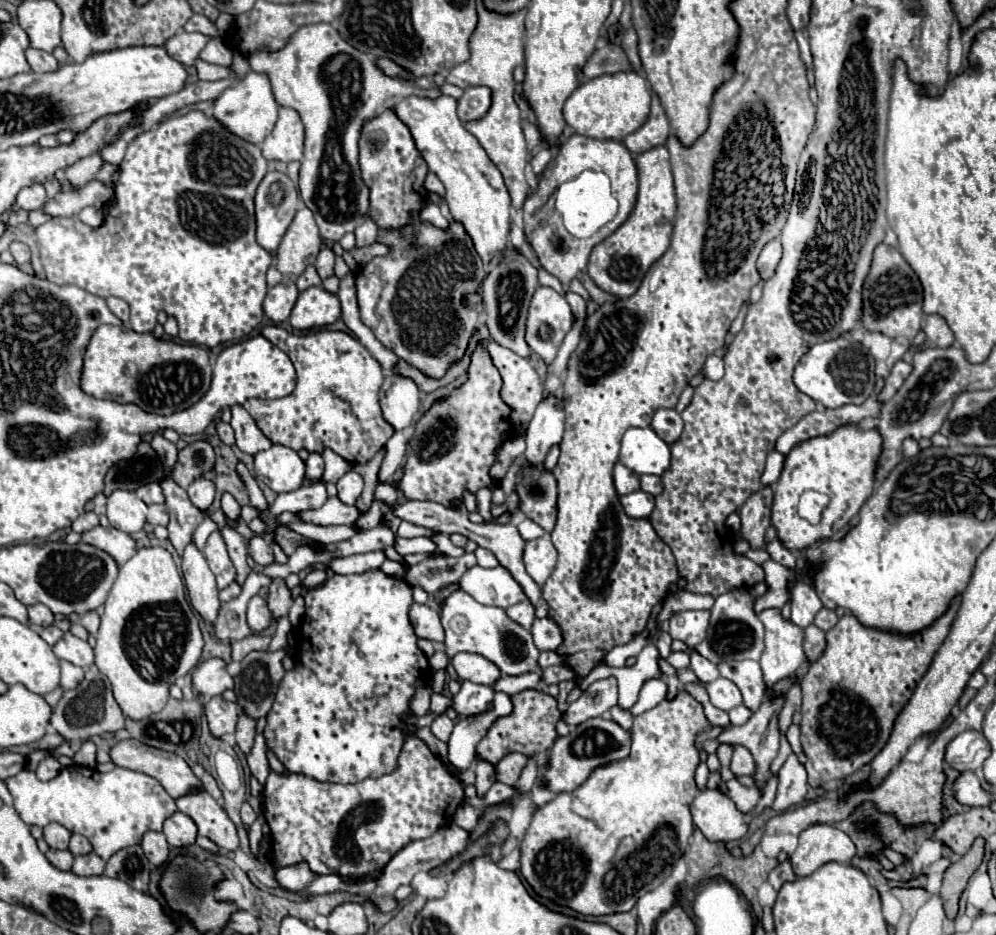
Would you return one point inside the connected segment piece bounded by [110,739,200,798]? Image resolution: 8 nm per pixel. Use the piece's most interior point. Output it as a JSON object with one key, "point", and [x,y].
{"point":[169,769]}

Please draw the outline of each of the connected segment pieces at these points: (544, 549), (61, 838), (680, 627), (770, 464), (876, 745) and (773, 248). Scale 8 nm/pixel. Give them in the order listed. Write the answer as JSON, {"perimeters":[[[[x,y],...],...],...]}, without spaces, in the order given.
{"perimeters":[[[[544,534],[542,538],[530,540],[524,546],[524,566],[532,580],[542,586],[546,578],[552,574],[556,566],[556,548],[550,542],[550,536]]],[[[48,824],[44,828],[44,840],[48,842],[50,848],[56,850],[68,850],[68,842],[70,842],[70,832],[60,826],[60,824]]],[[[692,610],[692,612],[678,612],[670,618],[670,636],[686,642],[694,648],[700,640],[706,638],[710,612],[708,610]]],[[[770,452],[768,460],[766,460],[766,470],[764,470],[764,474],[762,474],[762,484],[764,484],[764,486],[770,486],[770,484],[774,484],[774,482],[780,478],[782,468],[784,468],[784,460],[786,460],[784,454],[780,454],[780,452]]],[[[960,596],[950,604],[948,612],[938,618],[930,628],[914,636],[898,636],[862,626],[850,612],[846,612],[838,624],[826,632],[826,652],[818,658],[802,680],[802,722],[800,722],[800,742],[806,754],[808,784],[820,788],[828,780],[844,780],[858,772],[864,764],[870,764],[874,756],[884,748],[892,732],[894,720],[904,704],[910,700],[918,680],[928,670],[934,654],[948,636],[950,624],[956,616]]],[[[770,240],[770,244],[766,244],[766,248],[758,256],[758,272],[760,272],[764,282],[774,276],[774,270],[778,266],[780,258],[782,258],[782,244],[780,244],[780,240]]]]}

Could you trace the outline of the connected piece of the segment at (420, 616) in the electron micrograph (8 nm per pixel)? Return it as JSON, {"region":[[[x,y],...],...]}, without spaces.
{"region":[[[412,604],[410,622],[412,622],[418,638],[426,638],[426,640],[440,642],[440,644],[444,642],[444,628],[440,624],[440,616],[438,616],[438,612],[430,610],[428,606]]]}

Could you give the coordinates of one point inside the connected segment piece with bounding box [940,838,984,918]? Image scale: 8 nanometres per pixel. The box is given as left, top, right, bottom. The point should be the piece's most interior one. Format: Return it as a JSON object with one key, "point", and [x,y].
{"point":[956,876]}

